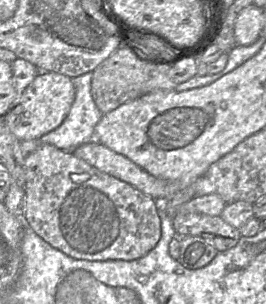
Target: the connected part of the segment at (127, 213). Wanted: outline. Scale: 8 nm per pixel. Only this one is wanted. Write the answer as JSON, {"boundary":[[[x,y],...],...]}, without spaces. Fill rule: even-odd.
{"boundary":[[[44,144],[25,157],[26,207],[23,222],[53,248],[74,259],[88,261],[135,260],[151,251],[161,237],[157,201],[132,185],[121,181],[70,151]]]}

